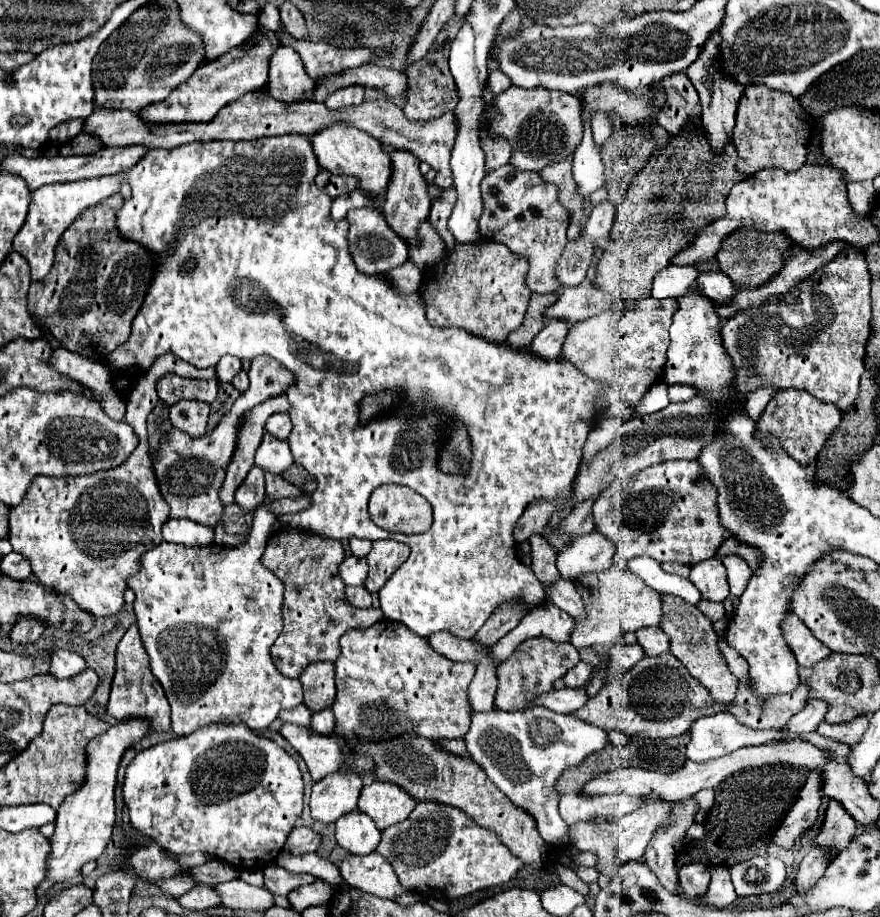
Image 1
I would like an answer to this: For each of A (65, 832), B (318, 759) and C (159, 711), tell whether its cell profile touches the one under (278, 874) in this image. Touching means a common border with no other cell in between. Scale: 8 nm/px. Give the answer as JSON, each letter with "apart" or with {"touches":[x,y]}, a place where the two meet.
{"A":"apart","B":"apart","C":"apart"}

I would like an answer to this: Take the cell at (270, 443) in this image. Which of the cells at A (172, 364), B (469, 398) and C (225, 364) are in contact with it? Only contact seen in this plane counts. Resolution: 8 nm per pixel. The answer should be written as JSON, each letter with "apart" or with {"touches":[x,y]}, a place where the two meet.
{"A":"apart","B":{"touches":[290,451]},"C":"apart"}

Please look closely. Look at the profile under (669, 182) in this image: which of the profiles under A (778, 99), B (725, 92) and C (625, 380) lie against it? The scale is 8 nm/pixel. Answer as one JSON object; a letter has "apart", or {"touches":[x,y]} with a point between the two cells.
{"A":{"touches":[734,160]},"B":{"touches":[711,148]},"C":{"touches":[618,310]}}

